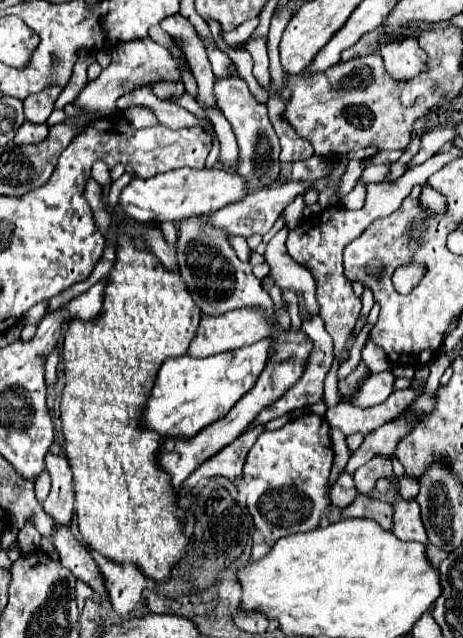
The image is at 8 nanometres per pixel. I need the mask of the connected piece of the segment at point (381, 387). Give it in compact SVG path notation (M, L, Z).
M391 372L371 374L369 380L361 386L361 390L351 398L351 402L357 404L359 408L381 404L393 392L393 382L395 382L395 376Z

